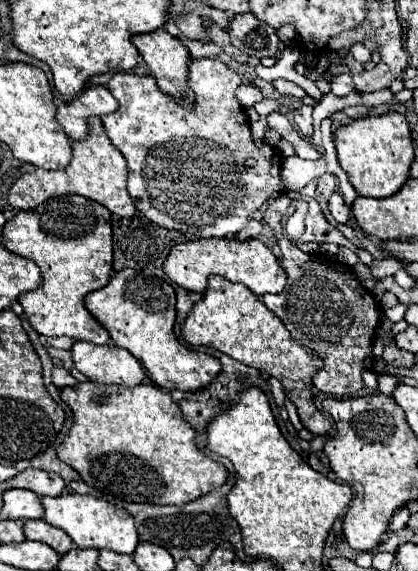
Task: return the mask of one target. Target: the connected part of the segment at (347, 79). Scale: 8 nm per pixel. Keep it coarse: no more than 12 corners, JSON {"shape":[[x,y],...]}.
{"shape":[[340,74],[332,80],[336,96],[348,96],[354,92],[350,74]]}

